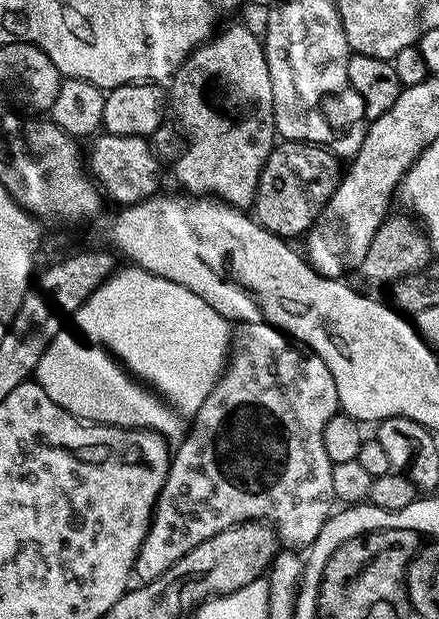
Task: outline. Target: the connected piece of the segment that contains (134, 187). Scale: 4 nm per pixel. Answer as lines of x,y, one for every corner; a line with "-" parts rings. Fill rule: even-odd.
103,132
88,144
91,145
88,148
86,145
85,148
87,171
108,201
116,200
116,205
126,206
136,204
138,200
145,200
160,191
161,161
155,156
147,138

